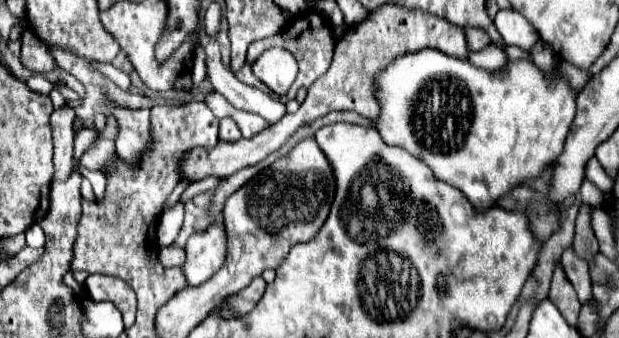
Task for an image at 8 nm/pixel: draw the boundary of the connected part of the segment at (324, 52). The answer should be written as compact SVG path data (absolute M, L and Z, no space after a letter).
M306 18L306 20L310 20L310 28L306 28L296 40L284 40L280 44L294 54L300 66L300 72L288 94L277 96L272 93L272 96L280 102L288 102L296 98L298 88L310 88L312 82L330 68L330 60L334 54L334 44L336 44L332 28L322 18Z

